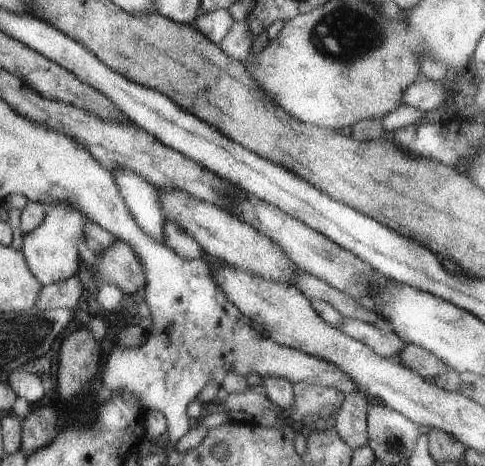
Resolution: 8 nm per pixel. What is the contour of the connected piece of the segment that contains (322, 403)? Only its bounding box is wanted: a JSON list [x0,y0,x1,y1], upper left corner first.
[287,382,344,430]

